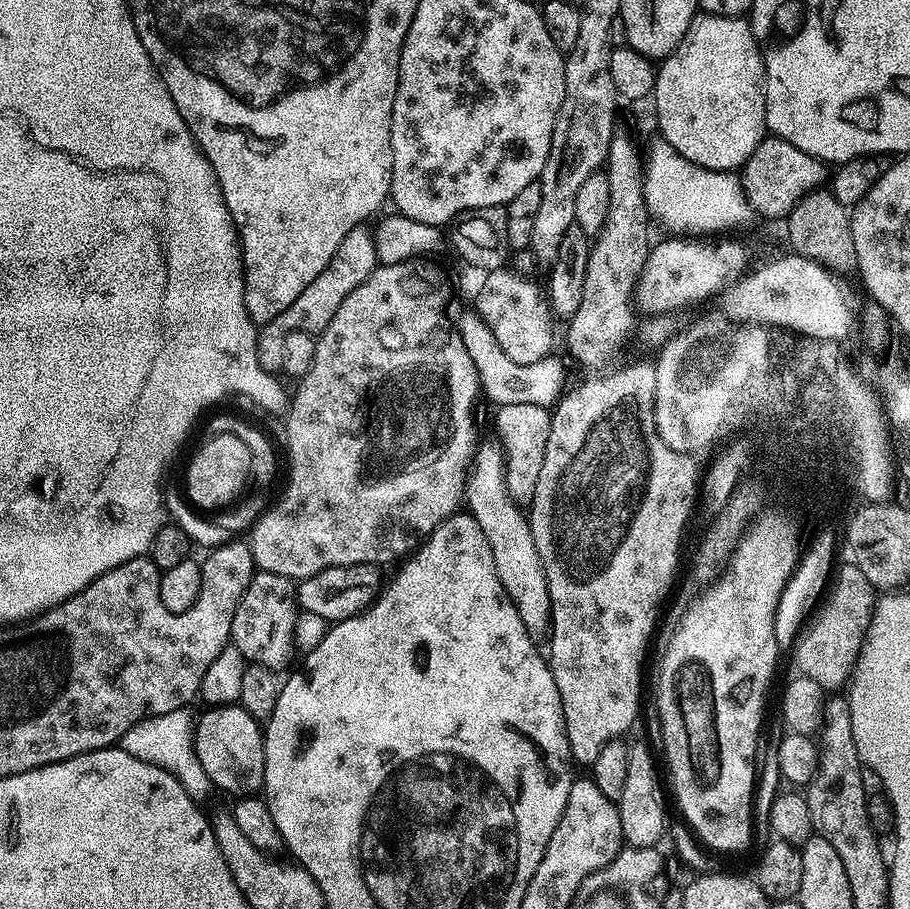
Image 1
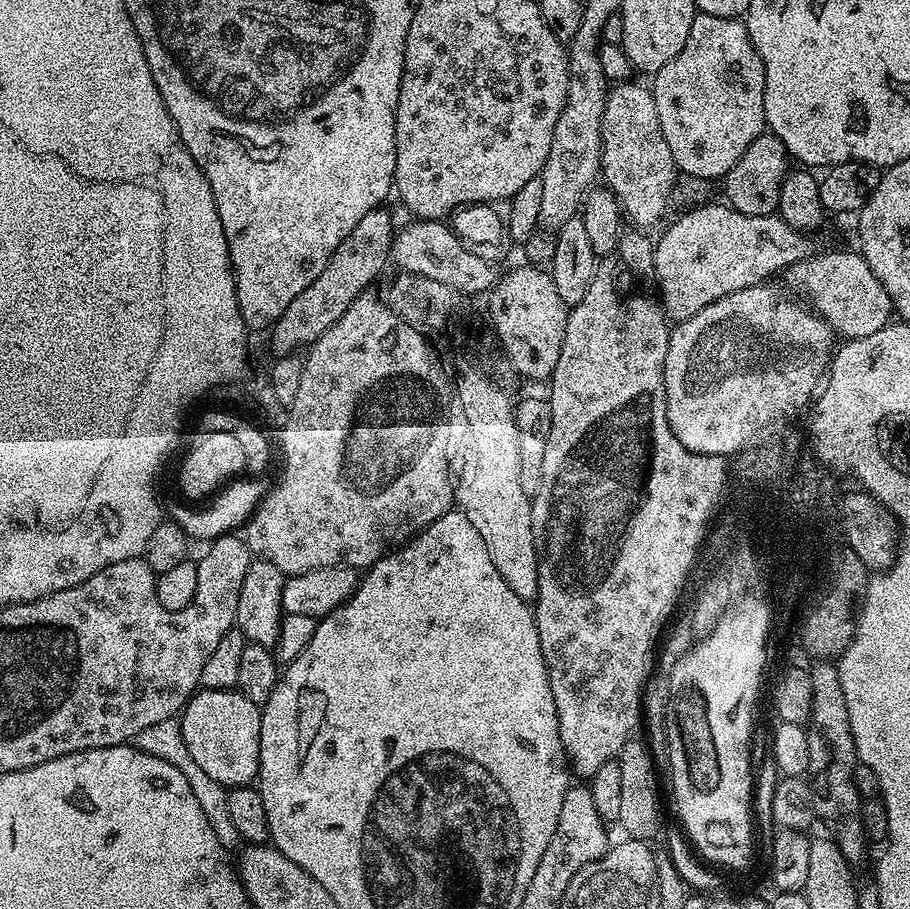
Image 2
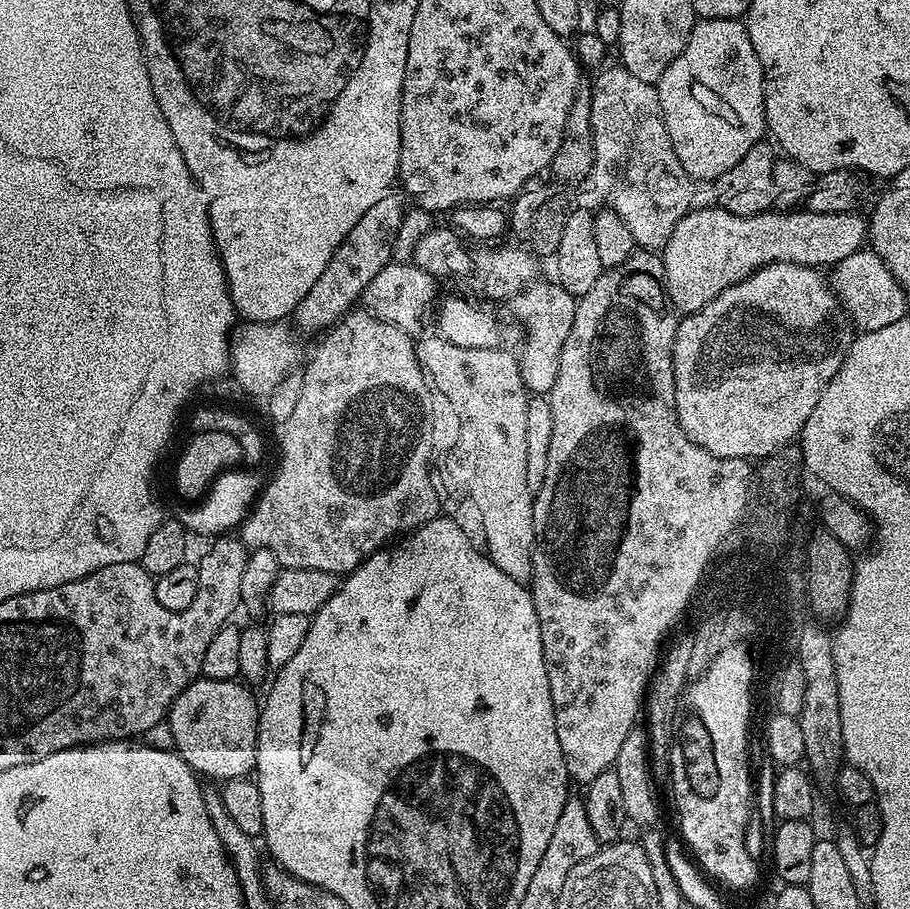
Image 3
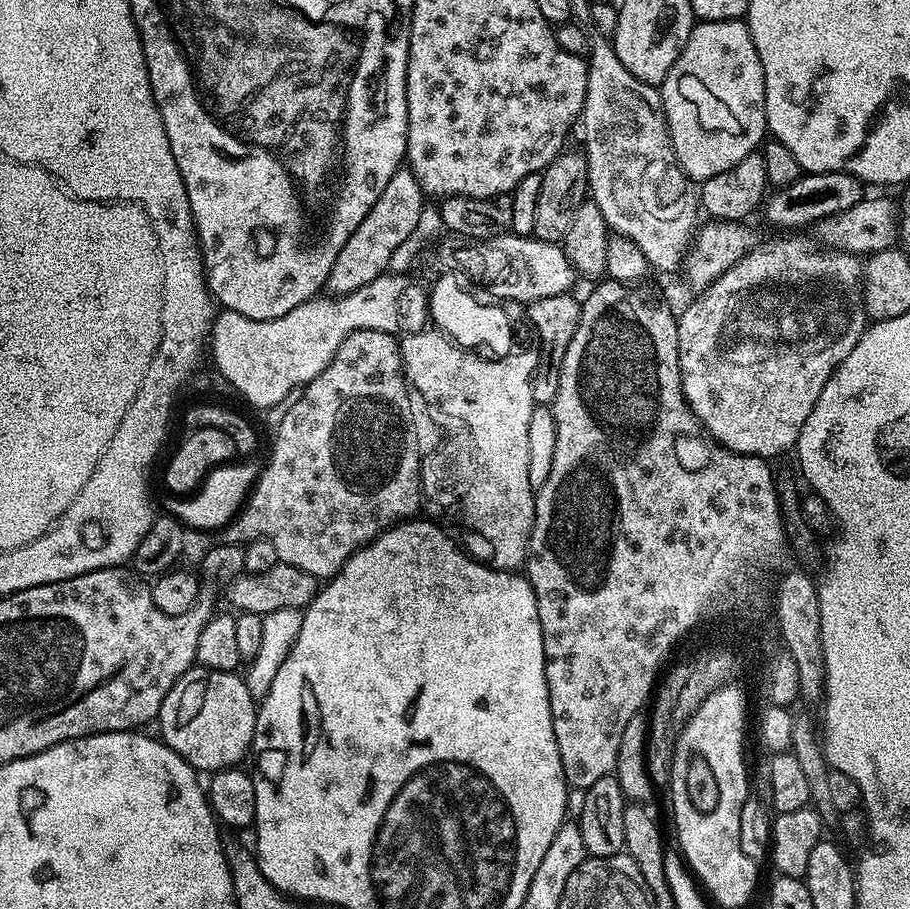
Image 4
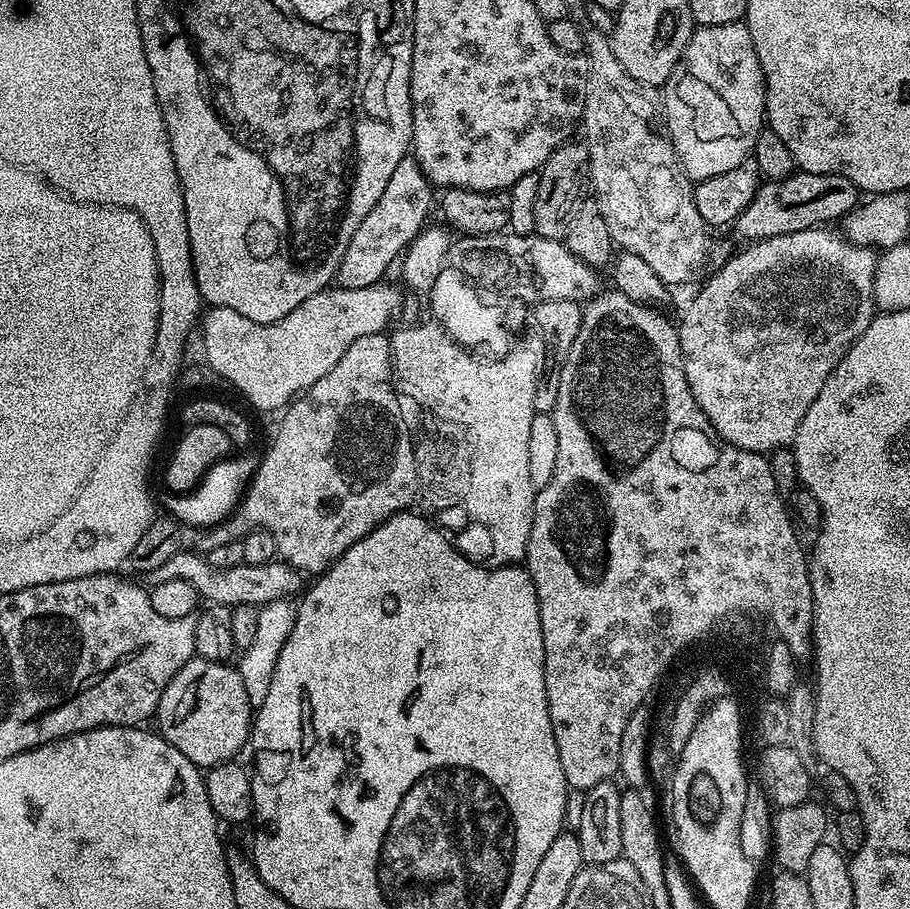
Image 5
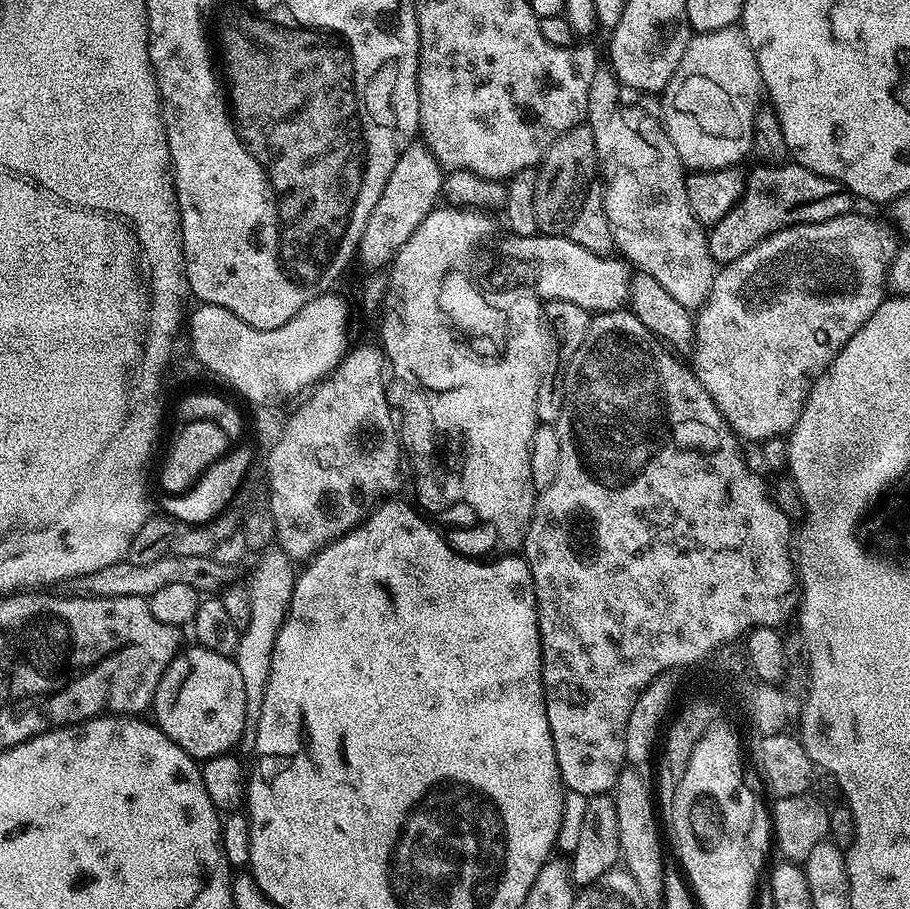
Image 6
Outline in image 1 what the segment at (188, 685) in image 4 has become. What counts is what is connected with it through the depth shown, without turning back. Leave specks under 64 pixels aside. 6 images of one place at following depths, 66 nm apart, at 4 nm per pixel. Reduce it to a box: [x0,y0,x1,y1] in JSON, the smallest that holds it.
[194,703,264,798]

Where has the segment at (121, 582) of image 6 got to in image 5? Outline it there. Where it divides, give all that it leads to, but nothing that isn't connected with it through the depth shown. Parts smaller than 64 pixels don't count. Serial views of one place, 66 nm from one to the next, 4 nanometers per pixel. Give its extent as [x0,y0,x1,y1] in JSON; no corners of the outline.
[146,550,304,609]

